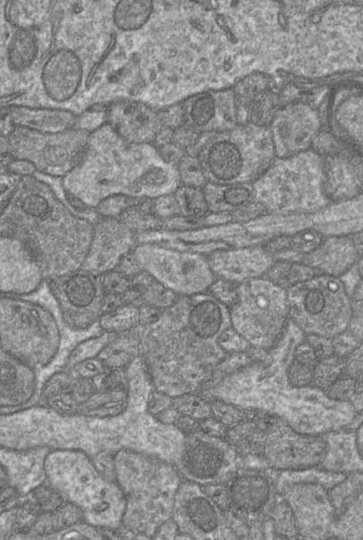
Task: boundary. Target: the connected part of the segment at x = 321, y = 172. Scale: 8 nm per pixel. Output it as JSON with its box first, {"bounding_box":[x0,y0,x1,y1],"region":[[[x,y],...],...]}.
{"bounding_box":[253,149,332,214],"region":[[[312,149],[288,158],[278,158],[253,182],[254,201],[266,207],[266,213],[288,214],[292,212],[314,213],[332,201],[324,191],[326,182],[324,157]]]}

